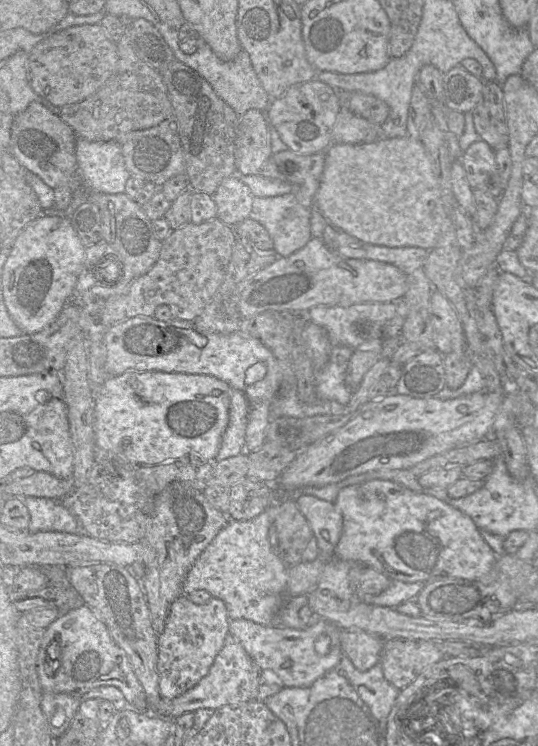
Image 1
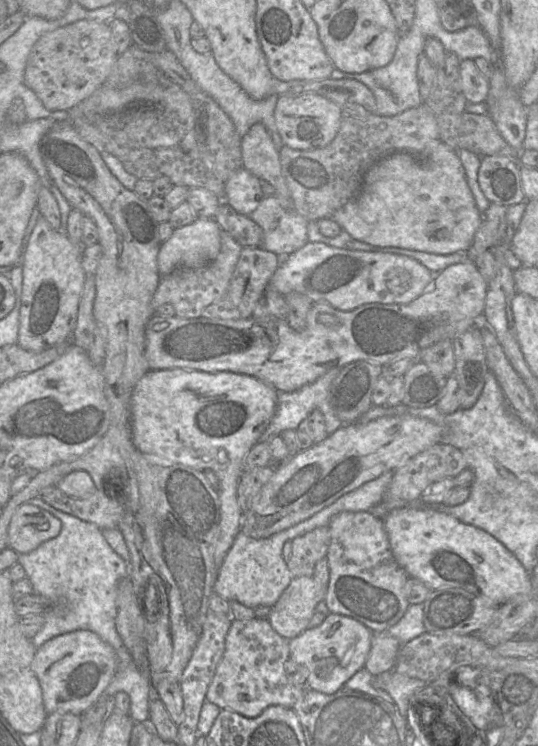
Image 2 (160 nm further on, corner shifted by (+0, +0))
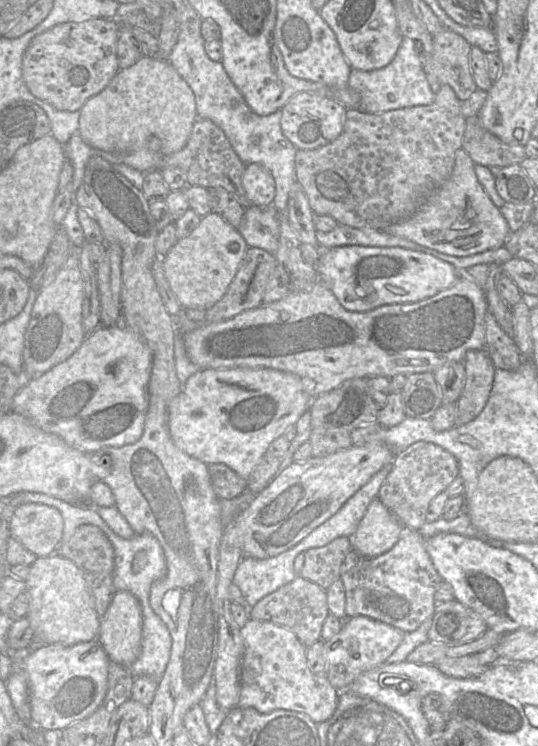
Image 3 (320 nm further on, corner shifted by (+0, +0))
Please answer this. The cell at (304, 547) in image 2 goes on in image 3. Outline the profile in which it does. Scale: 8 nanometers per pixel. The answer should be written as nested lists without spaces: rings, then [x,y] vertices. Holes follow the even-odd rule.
[[[338,537],[323,547],[308,549],[304,552],[304,563],[298,576],[327,590],[340,579],[340,567],[352,549],[348,537]]]

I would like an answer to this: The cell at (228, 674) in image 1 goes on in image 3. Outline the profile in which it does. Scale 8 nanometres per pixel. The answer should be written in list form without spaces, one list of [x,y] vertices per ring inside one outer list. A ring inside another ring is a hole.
[[[250,620],[240,628],[243,655],[240,667],[240,697],[238,707],[254,708],[267,714],[274,710],[288,710],[308,715],[315,723],[328,720],[334,714],[340,691],[334,688],[325,675],[313,674],[307,664],[307,647],[289,629],[274,623]]]

